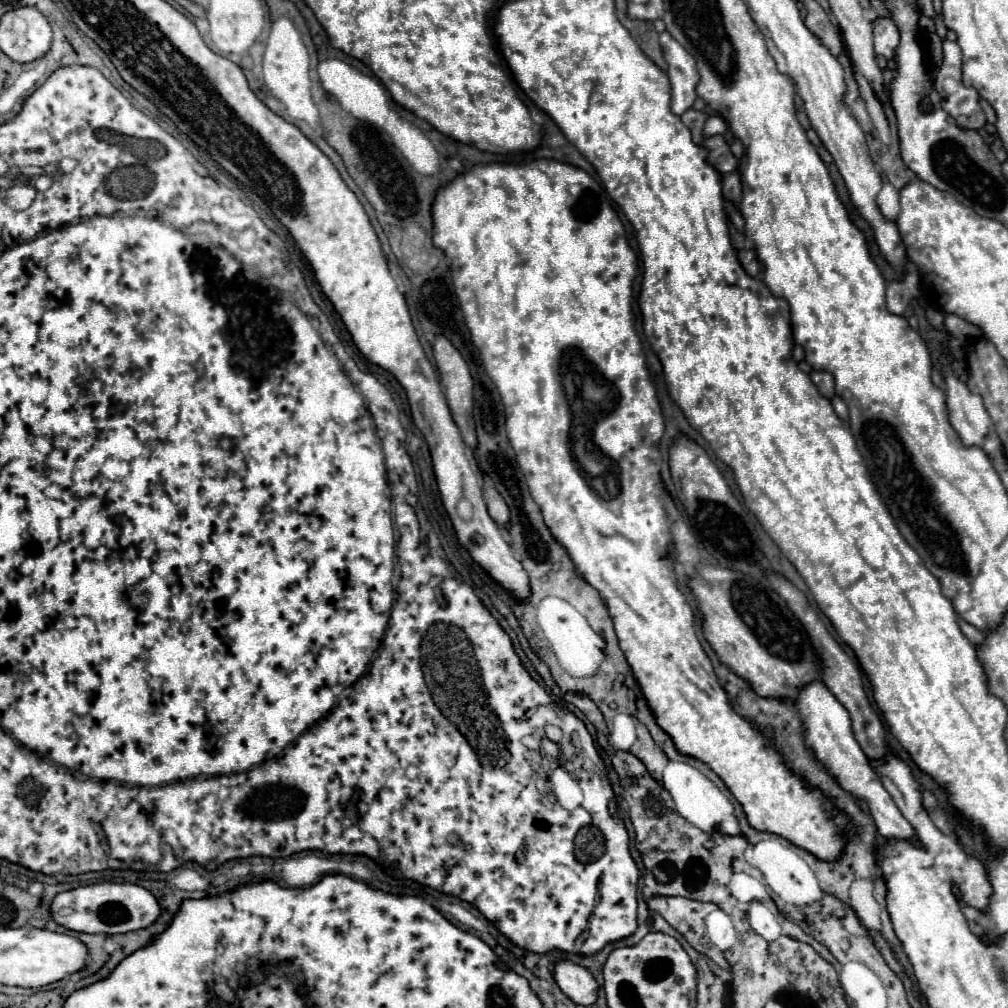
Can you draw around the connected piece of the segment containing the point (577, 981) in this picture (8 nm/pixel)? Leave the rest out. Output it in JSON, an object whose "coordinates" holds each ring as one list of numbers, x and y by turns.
{"coordinates":[[559,960,553,968,553,976,557,986,569,996,575,1004,589,1006,597,1000,597,982,591,972,571,960]]}

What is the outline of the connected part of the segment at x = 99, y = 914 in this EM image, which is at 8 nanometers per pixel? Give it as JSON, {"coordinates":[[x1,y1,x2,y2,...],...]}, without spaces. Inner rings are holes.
{"coordinates":[[99,882,91,886,79,886,67,892,59,892,51,902,53,920,73,932,87,934,125,934,139,928,147,928,159,916,159,904,155,896,137,884]]}

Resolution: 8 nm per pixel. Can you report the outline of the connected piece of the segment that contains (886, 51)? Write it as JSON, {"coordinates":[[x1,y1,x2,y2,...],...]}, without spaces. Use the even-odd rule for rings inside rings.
{"coordinates":[[877,18,873,22,873,36,875,36,875,54,891,60,899,46,899,30,893,20]]}

